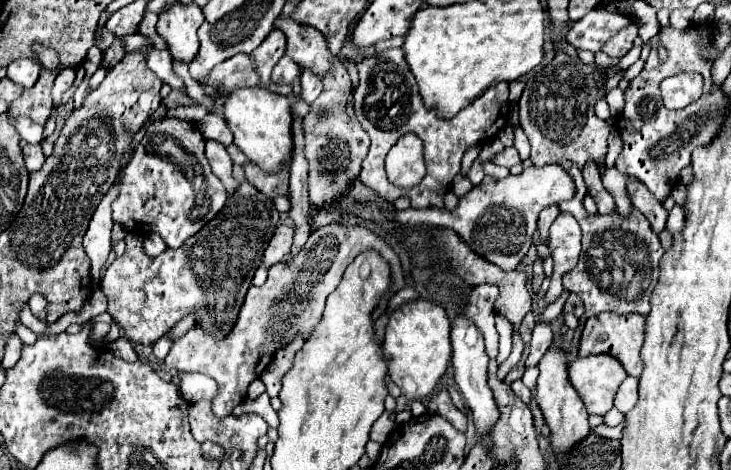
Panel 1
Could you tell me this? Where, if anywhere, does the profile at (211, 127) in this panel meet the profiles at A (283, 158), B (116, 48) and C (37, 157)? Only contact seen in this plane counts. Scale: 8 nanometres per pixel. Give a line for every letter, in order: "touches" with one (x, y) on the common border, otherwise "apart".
A: touches (229, 127)
B: apart
C: apart

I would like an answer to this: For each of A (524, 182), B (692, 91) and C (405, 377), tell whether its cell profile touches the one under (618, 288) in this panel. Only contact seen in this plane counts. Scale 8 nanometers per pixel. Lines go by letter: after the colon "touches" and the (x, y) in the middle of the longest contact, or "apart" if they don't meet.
A: touches (561, 201)
B: apart
C: apart

